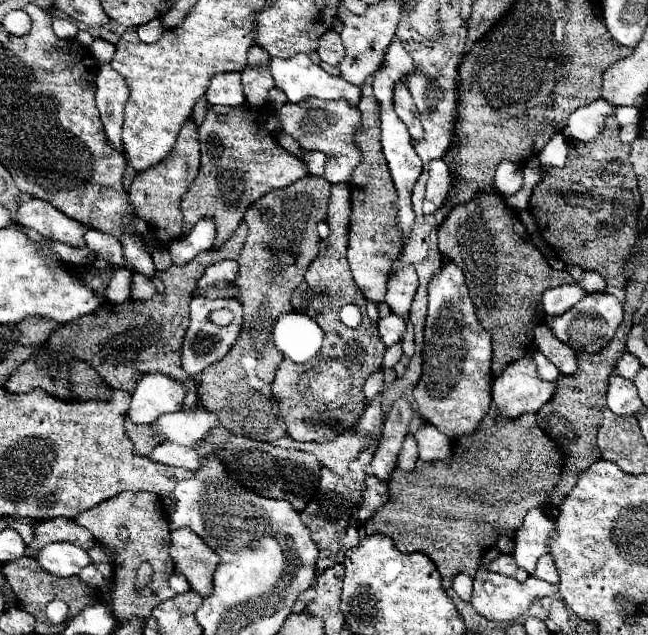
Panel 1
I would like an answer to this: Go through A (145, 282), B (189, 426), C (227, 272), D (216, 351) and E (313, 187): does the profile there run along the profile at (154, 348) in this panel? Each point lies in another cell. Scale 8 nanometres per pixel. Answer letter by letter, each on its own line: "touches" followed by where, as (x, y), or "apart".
A: touches (143, 299)
B: touches (190, 409)
C: touches (212, 264)
D: touches (182, 342)
E: touches (244, 239)

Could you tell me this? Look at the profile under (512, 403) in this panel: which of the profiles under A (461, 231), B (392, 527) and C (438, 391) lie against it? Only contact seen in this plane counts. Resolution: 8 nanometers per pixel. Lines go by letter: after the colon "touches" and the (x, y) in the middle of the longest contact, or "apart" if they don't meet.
A: touches (509, 364)
B: touches (507, 418)
C: touches (491, 389)

